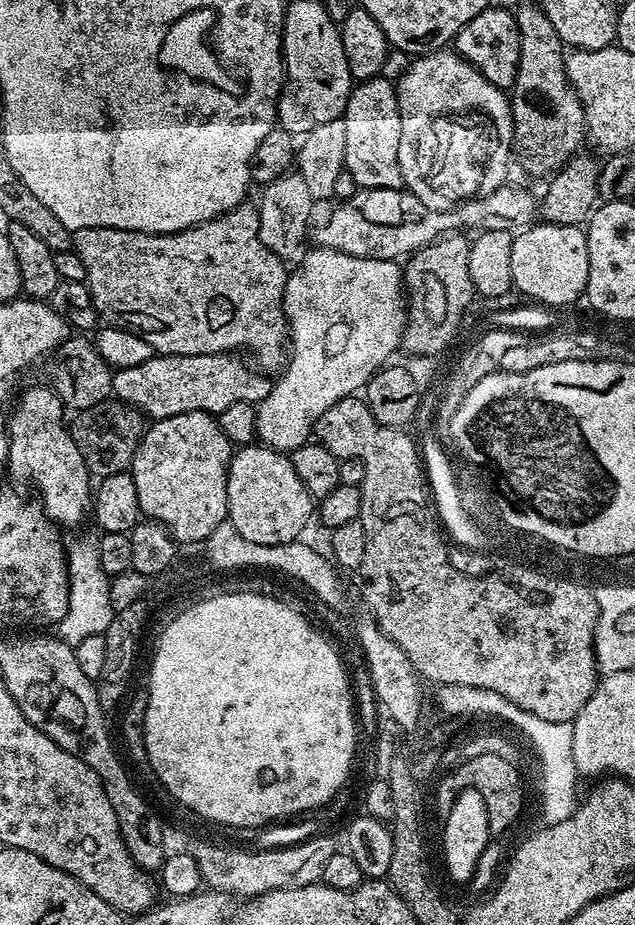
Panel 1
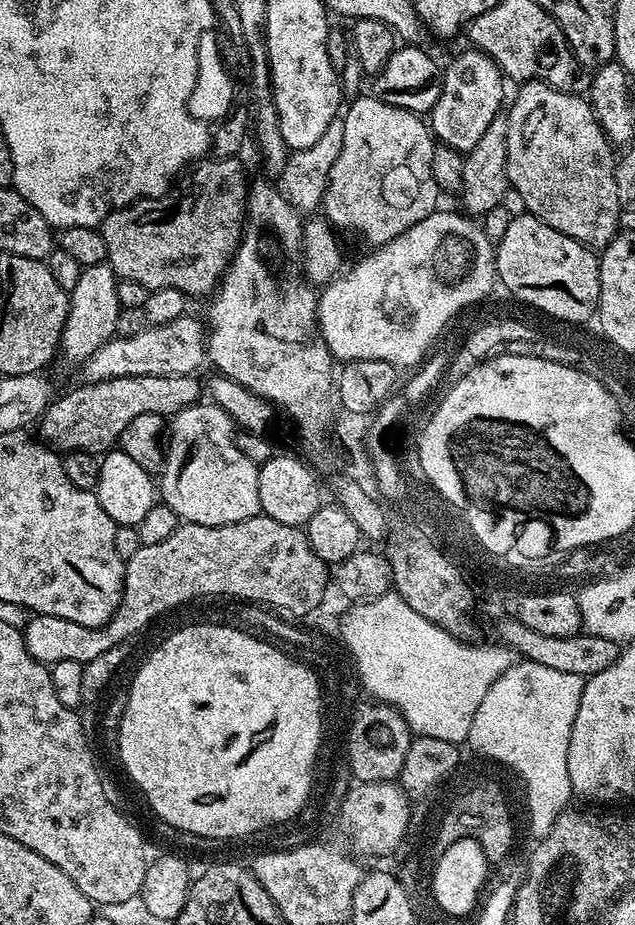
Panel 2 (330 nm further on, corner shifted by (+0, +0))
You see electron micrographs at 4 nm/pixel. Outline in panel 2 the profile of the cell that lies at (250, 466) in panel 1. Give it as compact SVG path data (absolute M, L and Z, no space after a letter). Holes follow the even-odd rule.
M197 402L177 412L170 420L172 437L166 440L166 456L169 461L180 460L180 469L175 472L165 466L158 473L158 492L163 503L169 504L181 521L202 526L222 526L238 523L252 516L261 515L258 502L258 466L242 454L236 445L234 425L217 404Z

